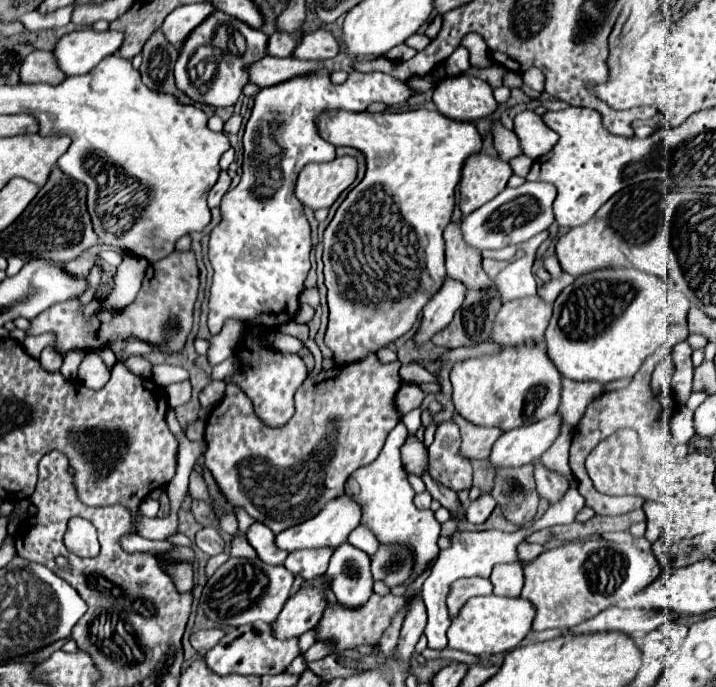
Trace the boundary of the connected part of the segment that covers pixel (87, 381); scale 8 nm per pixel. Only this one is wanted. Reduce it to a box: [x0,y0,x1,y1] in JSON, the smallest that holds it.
[78,352,110,390]

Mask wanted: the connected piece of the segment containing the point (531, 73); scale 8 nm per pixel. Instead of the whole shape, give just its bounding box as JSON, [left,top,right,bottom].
[521,67,545,93]

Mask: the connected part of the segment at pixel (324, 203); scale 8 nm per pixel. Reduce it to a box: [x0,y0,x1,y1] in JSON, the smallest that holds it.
[296,156,356,210]

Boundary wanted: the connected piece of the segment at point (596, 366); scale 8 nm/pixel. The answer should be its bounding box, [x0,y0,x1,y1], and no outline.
[546,266,690,384]

